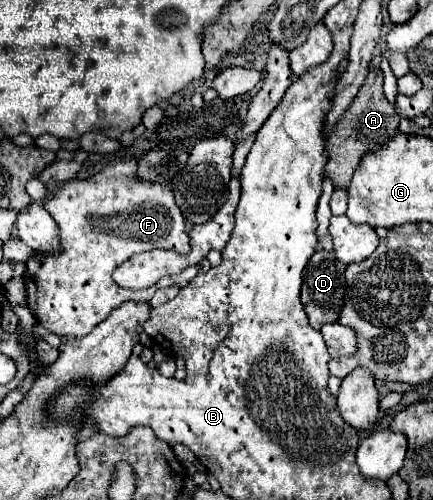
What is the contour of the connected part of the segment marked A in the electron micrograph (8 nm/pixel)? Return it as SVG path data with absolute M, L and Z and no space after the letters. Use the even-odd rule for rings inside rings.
M371 68L365 84L361 86L361 90L357 94L357 98L343 112L343 116L337 120L333 132L329 132L329 136L327 136L329 162L325 166L325 174L333 180L335 186L347 188L355 168L361 162L361 156L365 152L375 150L377 146L385 144L391 136L397 134L397 128L399 128L399 114L395 112L393 104L389 104L383 96L383 70Z

